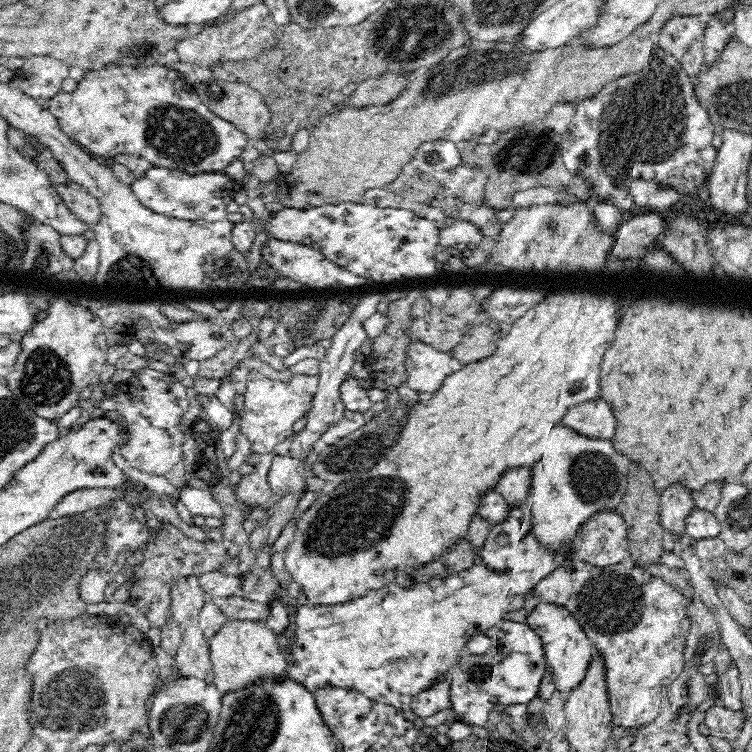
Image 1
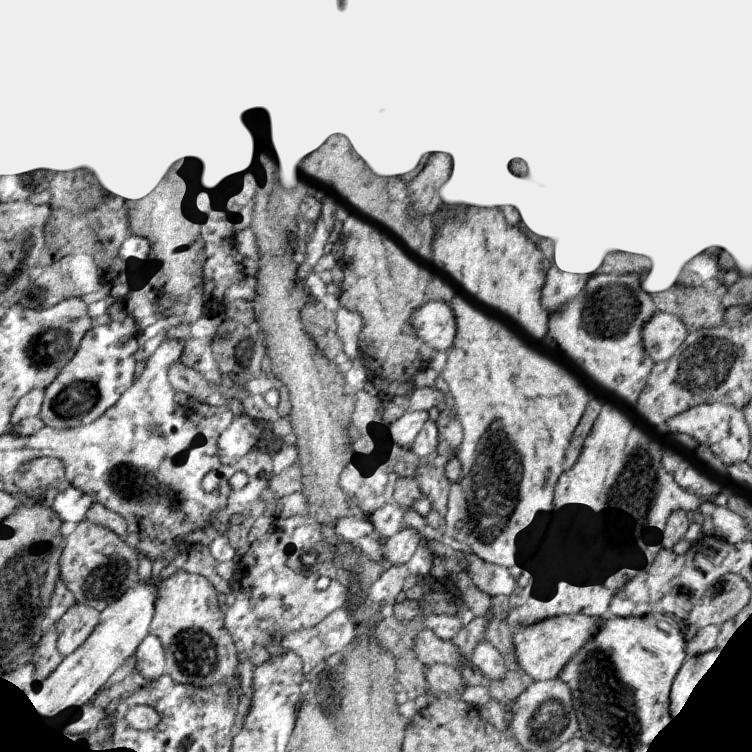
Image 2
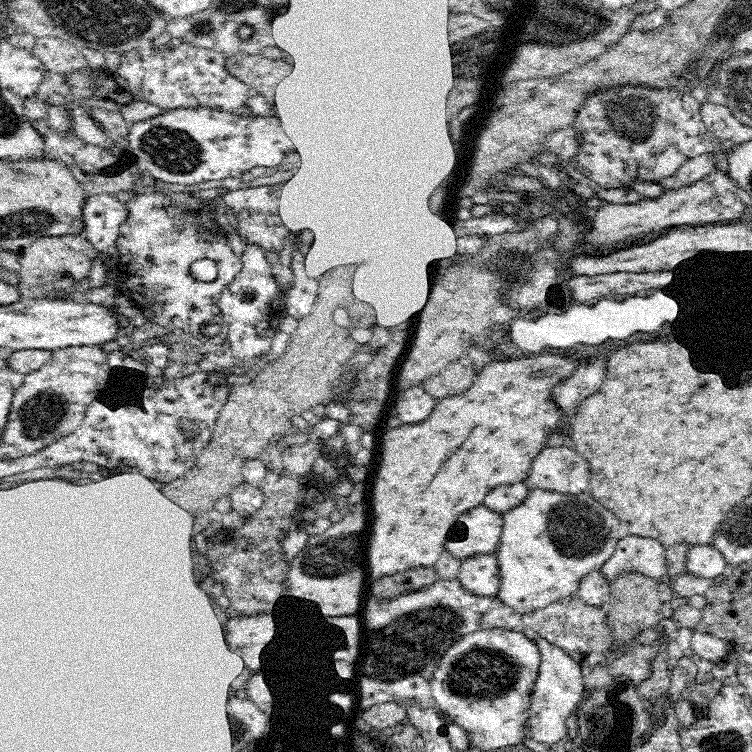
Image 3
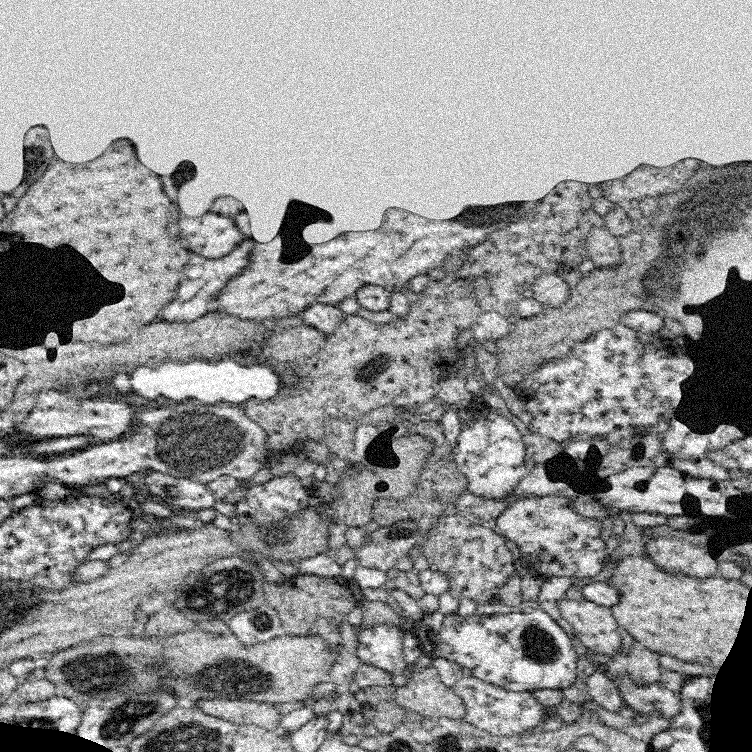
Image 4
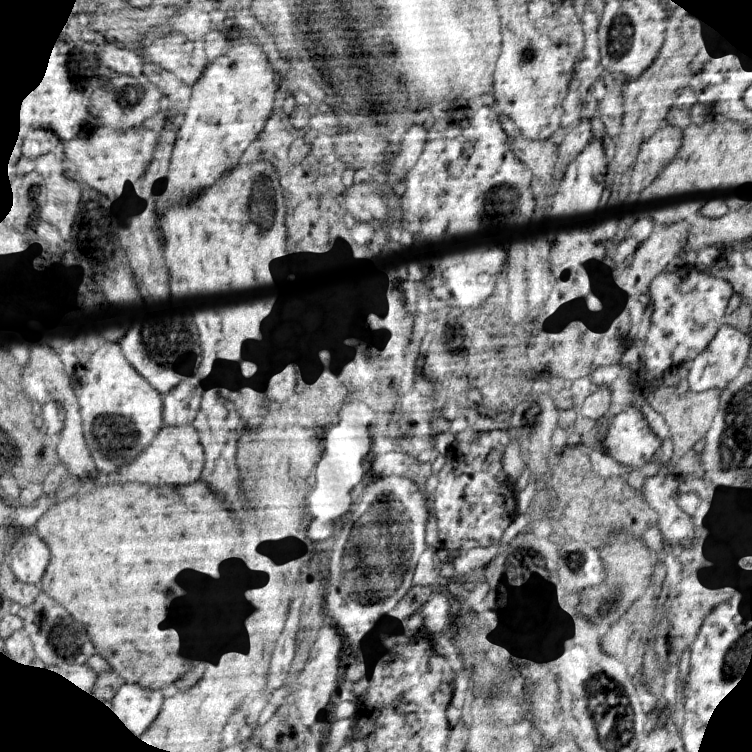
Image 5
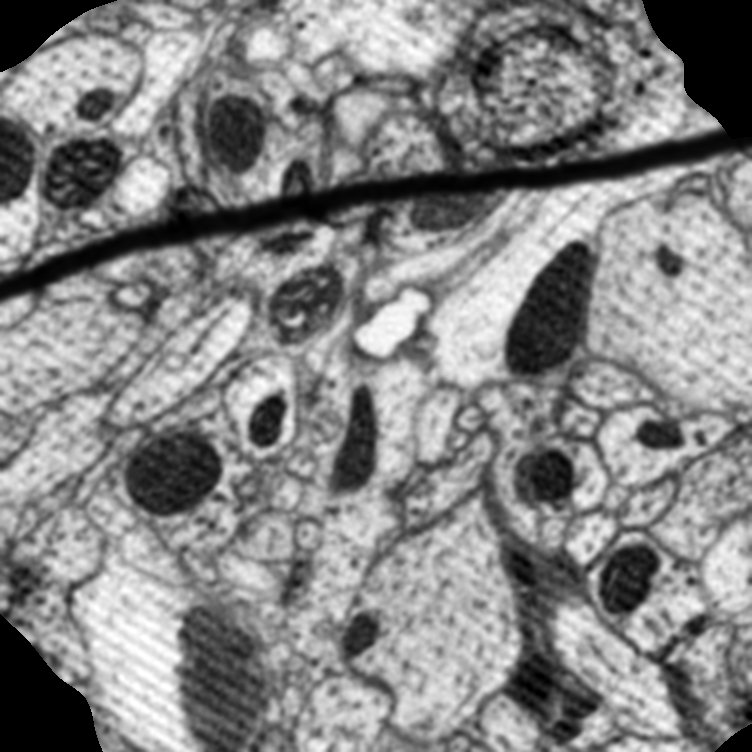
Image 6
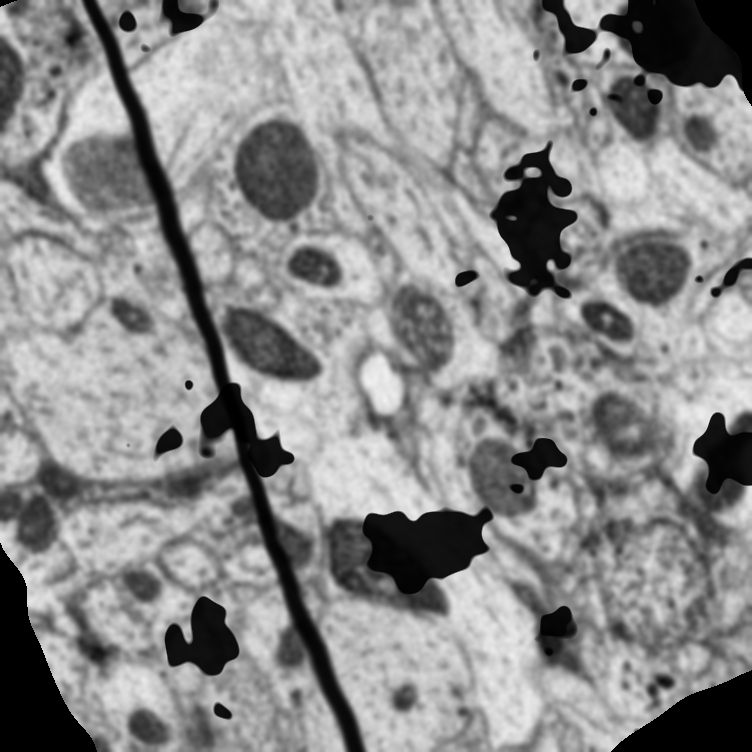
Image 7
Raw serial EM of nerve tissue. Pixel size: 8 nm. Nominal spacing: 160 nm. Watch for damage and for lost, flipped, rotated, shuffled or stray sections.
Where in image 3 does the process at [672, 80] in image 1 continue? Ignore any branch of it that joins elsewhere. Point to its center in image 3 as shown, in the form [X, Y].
[637, 134]

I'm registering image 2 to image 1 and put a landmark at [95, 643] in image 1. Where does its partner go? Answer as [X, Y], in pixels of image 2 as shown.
[422, 751]

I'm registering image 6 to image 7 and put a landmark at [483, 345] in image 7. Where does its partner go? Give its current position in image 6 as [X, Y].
[318, 232]

